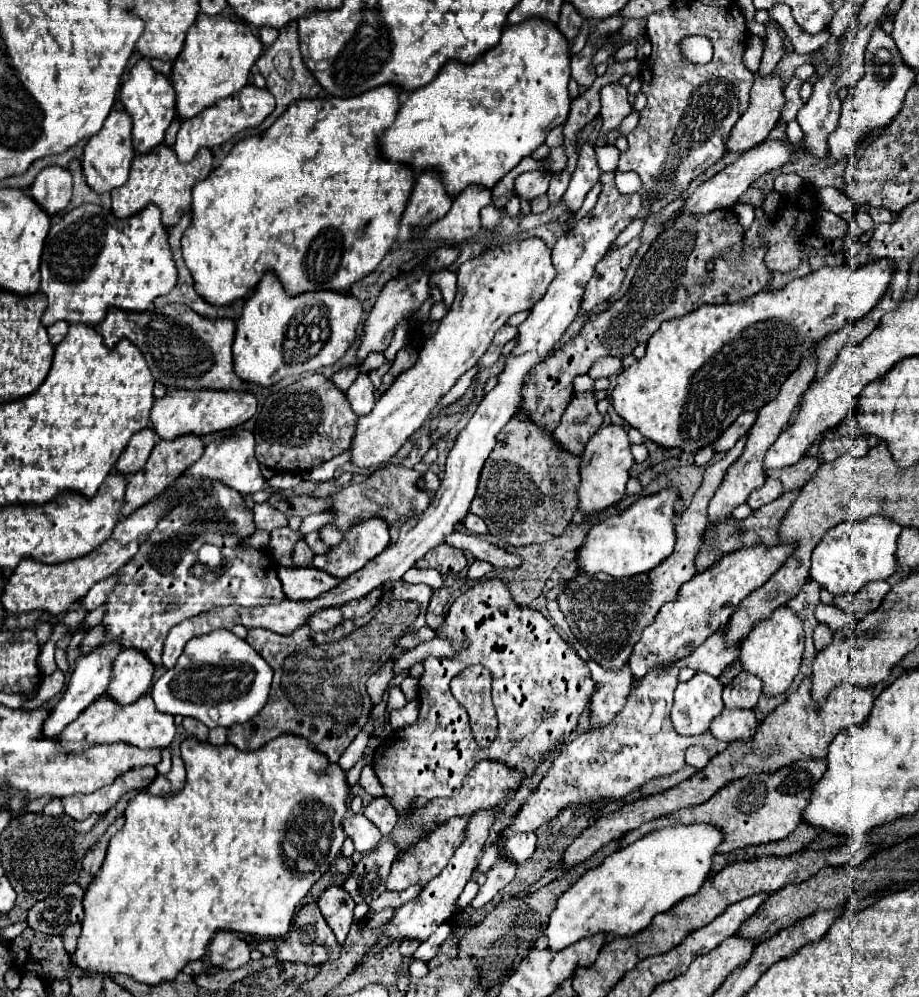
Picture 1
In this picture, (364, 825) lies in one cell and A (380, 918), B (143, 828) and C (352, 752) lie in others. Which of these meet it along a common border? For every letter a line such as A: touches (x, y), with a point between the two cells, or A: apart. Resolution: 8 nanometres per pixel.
A: apart
B: touches (341, 824)
C: apart

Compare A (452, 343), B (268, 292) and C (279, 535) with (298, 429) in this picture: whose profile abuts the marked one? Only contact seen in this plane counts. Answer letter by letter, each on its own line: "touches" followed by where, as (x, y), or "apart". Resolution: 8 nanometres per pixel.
A: touches (354, 432)
B: touches (308, 374)
C: apart

